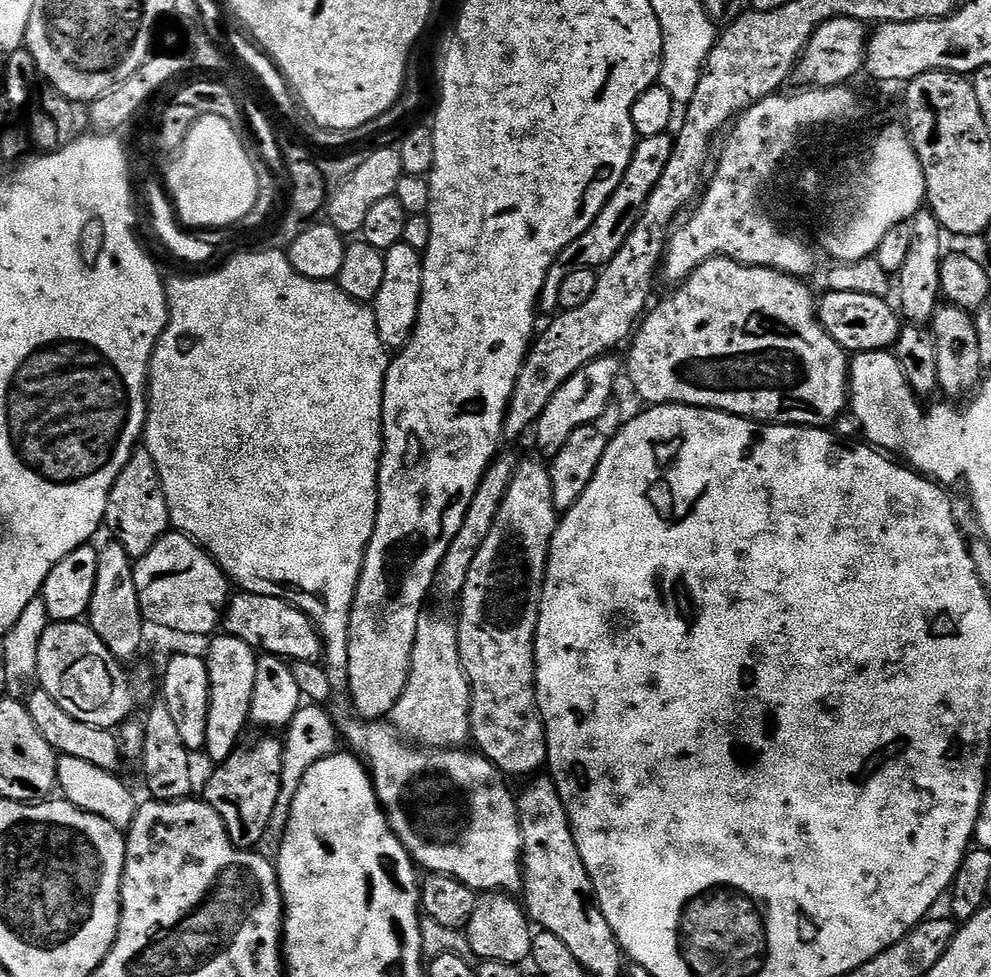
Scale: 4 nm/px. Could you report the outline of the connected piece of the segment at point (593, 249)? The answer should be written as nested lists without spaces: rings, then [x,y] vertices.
[[[668,132],[637,139],[636,149],[630,158],[630,166],[626,166],[622,182],[618,182],[614,194],[610,194],[598,218],[594,218],[591,226],[578,238],[574,238],[574,242],[570,242],[570,246],[566,246],[566,250],[562,250],[562,254],[558,254],[558,258],[550,266],[538,305],[541,313],[552,314],[560,308],[558,290],[562,282],[566,282],[566,274],[570,274],[572,269],[599,270],[610,262],[610,258],[614,258],[614,254],[618,254],[618,250],[622,250],[622,242],[626,242],[630,230],[634,230],[634,222],[638,222],[640,211],[646,206],[654,186],[658,186],[658,178],[662,178],[662,170],[666,170],[666,162],[670,162],[673,143],[673,137]]]

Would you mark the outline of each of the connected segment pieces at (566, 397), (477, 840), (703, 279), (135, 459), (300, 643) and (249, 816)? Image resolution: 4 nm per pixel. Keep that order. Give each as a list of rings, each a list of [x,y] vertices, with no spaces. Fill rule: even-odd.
[[[609,354],[590,362],[585,368],[578,370],[578,374],[571,376],[558,390],[558,394],[554,394],[554,398],[550,398],[546,410],[542,410],[534,429],[534,437],[536,436],[536,444],[540,447],[541,457],[556,456],[558,450],[566,446],[566,438],[570,438],[574,430],[587,424],[595,424],[596,419],[608,409],[609,404],[613,403],[612,391],[616,388],[616,375],[619,372],[621,375],[622,372],[621,361],[619,364],[616,358],[615,355]]]
[[[359,718],[351,719],[339,721],[339,735],[343,739],[344,736],[348,739],[349,745],[347,744],[347,747],[368,765],[368,771],[372,774],[372,784],[380,799],[380,805],[383,806],[384,813],[388,815],[388,825],[394,830],[396,837],[402,842],[402,846],[406,846],[406,850],[411,854],[417,865],[425,873],[437,872],[438,874],[446,874],[450,878],[458,878],[458,882],[466,882],[466,886],[470,886],[478,894],[497,890],[503,890],[509,894],[519,893],[522,888],[522,857],[524,855],[522,830],[520,829],[520,815],[516,809],[517,797],[514,792],[508,789],[509,781],[504,773],[493,766],[485,756],[481,756],[479,751],[464,752],[468,750],[461,750],[460,748],[425,748],[411,742],[406,743],[404,737],[392,727],[391,723],[373,722]]]
[[[713,256],[698,270],[688,275],[675,289],[673,296],[668,296],[660,305],[653,307],[643,317],[642,323],[637,327],[631,337],[632,349],[628,352],[626,360],[626,376],[632,379],[636,392],[648,406],[657,404],[691,404],[693,408],[716,408],[719,412],[728,412],[732,416],[745,416],[747,420],[758,420],[765,424],[794,424],[818,428],[835,425],[836,419],[845,412],[850,404],[850,356],[844,351],[834,338],[826,334],[826,330],[816,317],[817,297],[807,288],[803,279],[787,276],[773,268],[759,268],[749,264],[739,264],[728,260],[724,256]]]
[[[138,446],[130,454],[130,462],[122,466],[122,474],[118,474],[114,486],[108,492],[104,524],[116,535],[113,536],[115,543],[122,545],[126,554],[130,554],[133,561],[137,561],[152,549],[154,542],[158,542],[168,533],[171,522],[158,466],[150,450]]]
[[[237,591],[224,610],[222,628],[227,635],[242,638],[246,646],[256,649],[260,654],[302,662],[319,661],[324,654],[324,642],[312,619],[302,610],[288,604],[281,596]]]
[[[264,734],[261,740],[256,740],[253,744],[245,743],[237,747],[235,752],[230,754],[230,758],[219,761],[212,772],[212,777],[204,784],[204,793],[202,799],[205,804],[211,806],[222,818],[226,826],[226,834],[232,839],[232,843],[237,844],[239,848],[249,850],[255,849],[256,844],[261,839],[267,837],[268,827],[274,814],[274,806],[278,806],[278,794],[282,786],[282,762],[284,761],[284,746],[275,735]]]

